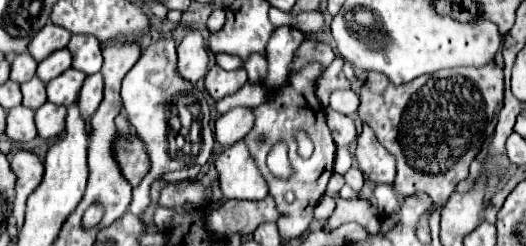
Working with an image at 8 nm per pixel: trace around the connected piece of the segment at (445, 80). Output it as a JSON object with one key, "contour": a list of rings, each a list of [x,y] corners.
{"contour":[[[489,62],[489,66],[483,68],[439,70],[401,86],[389,82],[389,78],[385,78],[381,72],[369,72],[359,96],[361,120],[373,128],[377,140],[397,160],[397,178],[393,186],[401,194],[427,194],[435,202],[431,210],[441,210],[457,184],[467,178],[469,164],[481,150],[485,138],[489,138],[495,130],[497,114],[503,106],[503,70],[497,68],[495,62]]]}

